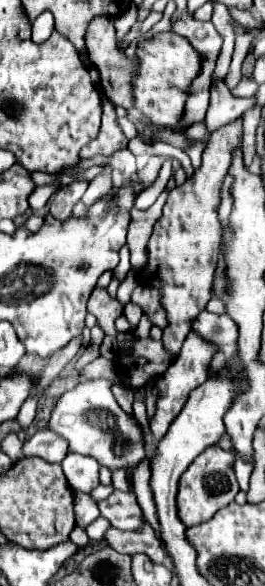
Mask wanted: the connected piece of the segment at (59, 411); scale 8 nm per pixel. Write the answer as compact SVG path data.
M83 381L77 387L65 391L51 413L49 429L69 443L69 451L89 455L107 469L123 469L127 465L137 465L145 457L141 429L117 405L109 381Z

